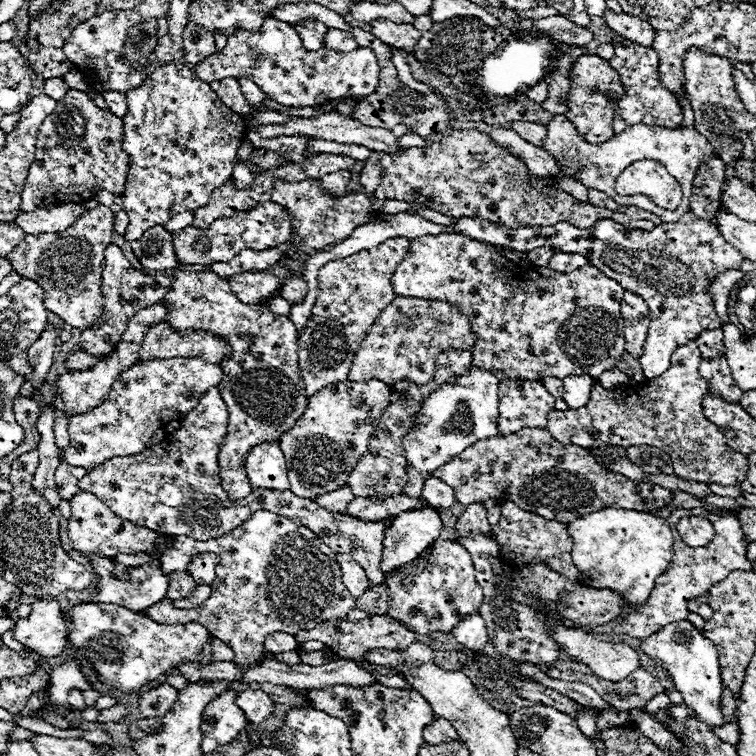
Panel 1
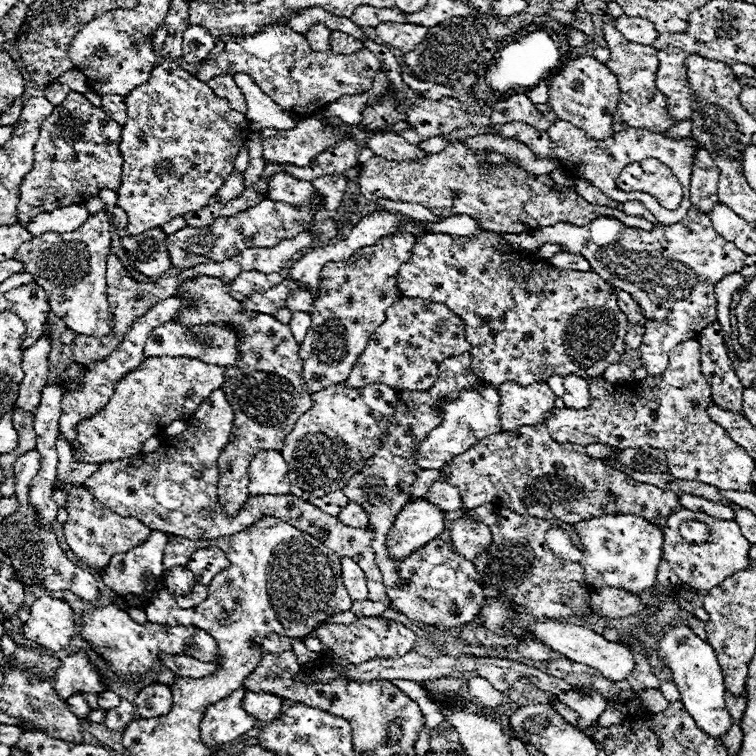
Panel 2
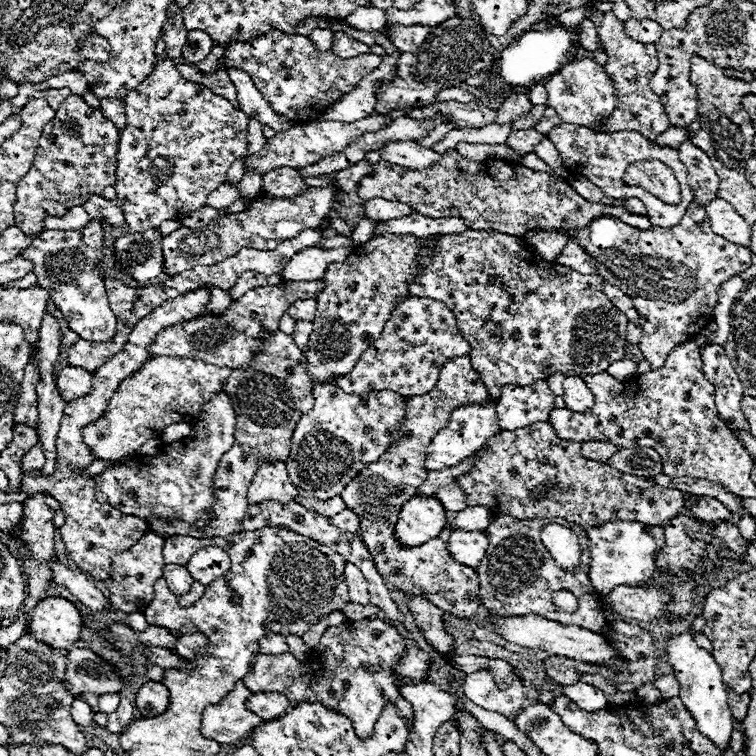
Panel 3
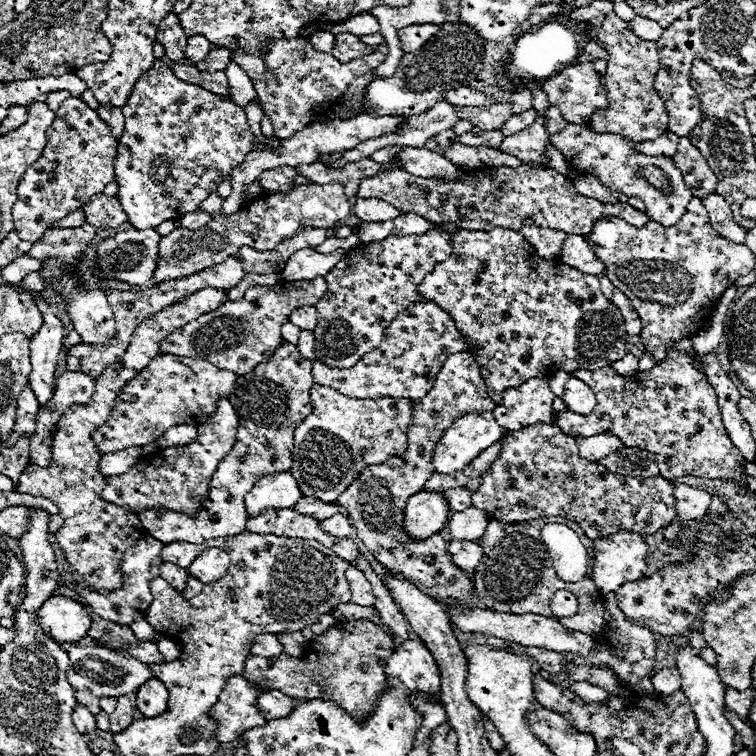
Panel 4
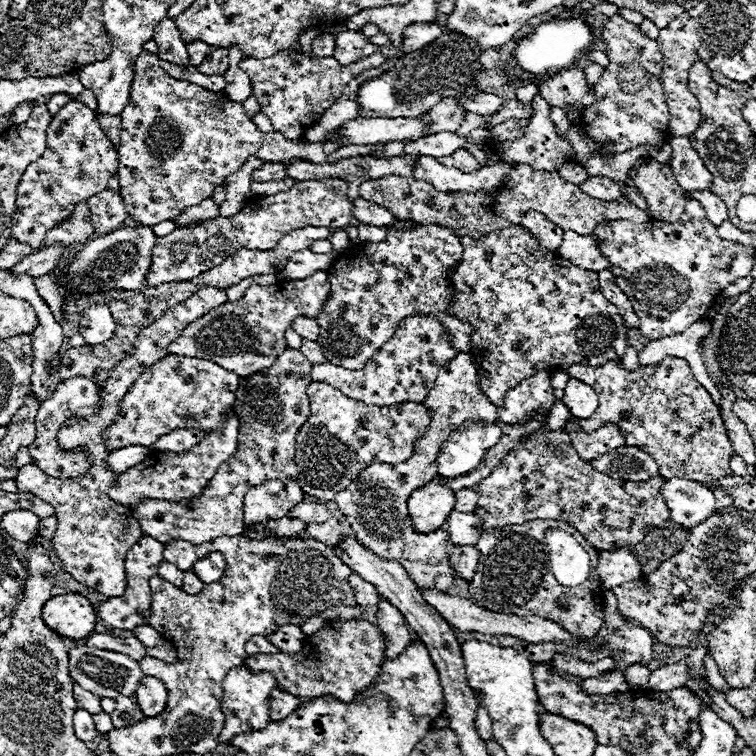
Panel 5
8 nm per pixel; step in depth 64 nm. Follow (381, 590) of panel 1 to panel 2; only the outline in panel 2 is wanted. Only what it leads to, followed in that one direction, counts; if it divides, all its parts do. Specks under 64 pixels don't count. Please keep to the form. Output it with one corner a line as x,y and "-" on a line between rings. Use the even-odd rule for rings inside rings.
356,600
350,608
358,618
362,616
380,616
386,612
386,606
382,602
372,602
372,600

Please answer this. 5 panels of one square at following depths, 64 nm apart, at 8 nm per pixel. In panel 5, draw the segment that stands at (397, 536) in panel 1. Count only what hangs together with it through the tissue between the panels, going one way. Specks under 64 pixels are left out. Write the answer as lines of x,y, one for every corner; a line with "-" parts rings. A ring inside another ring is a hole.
438,480
414,490
408,500
408,514
416,532
430,534
438,530
454,510
454,492

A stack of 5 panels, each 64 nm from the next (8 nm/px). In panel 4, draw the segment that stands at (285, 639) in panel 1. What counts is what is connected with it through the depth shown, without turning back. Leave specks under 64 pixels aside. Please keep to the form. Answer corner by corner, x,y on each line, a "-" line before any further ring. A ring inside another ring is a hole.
258,636
250,648
252,654
258,656
278,656
284,652
278,636

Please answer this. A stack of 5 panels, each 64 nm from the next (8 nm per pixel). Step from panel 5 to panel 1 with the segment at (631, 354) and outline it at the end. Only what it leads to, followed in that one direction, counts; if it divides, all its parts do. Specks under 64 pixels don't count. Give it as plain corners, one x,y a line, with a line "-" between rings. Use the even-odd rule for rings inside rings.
612,368
612,370
606,370
599,377
597,382
606,389
622,388
630,382
632,378
624,372
620,372
618,368

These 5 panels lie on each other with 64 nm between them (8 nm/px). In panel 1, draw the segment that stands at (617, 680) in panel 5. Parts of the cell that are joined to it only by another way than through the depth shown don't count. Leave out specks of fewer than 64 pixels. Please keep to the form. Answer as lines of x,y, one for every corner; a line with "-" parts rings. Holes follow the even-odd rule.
584,712
584,714
580,714
578,716
578,726
580,726
580,730
590,738
590,742
594,744
596,742
596,716
594,714
588,714
588,712

